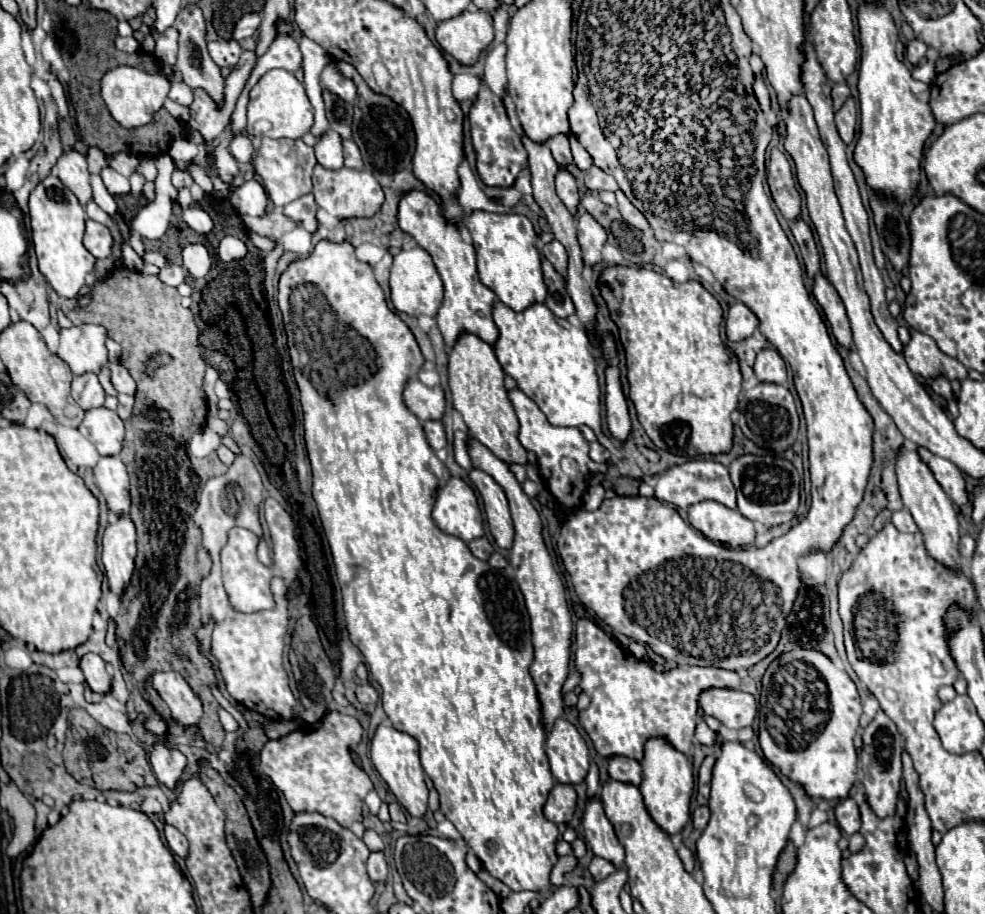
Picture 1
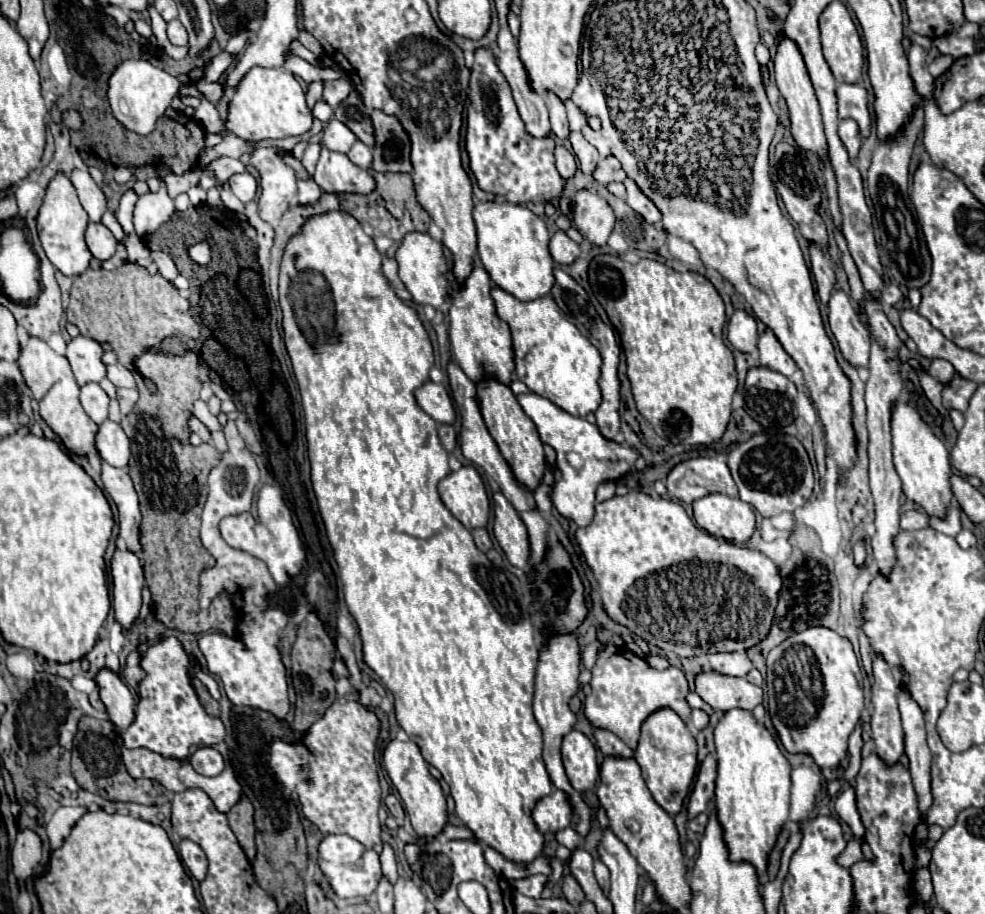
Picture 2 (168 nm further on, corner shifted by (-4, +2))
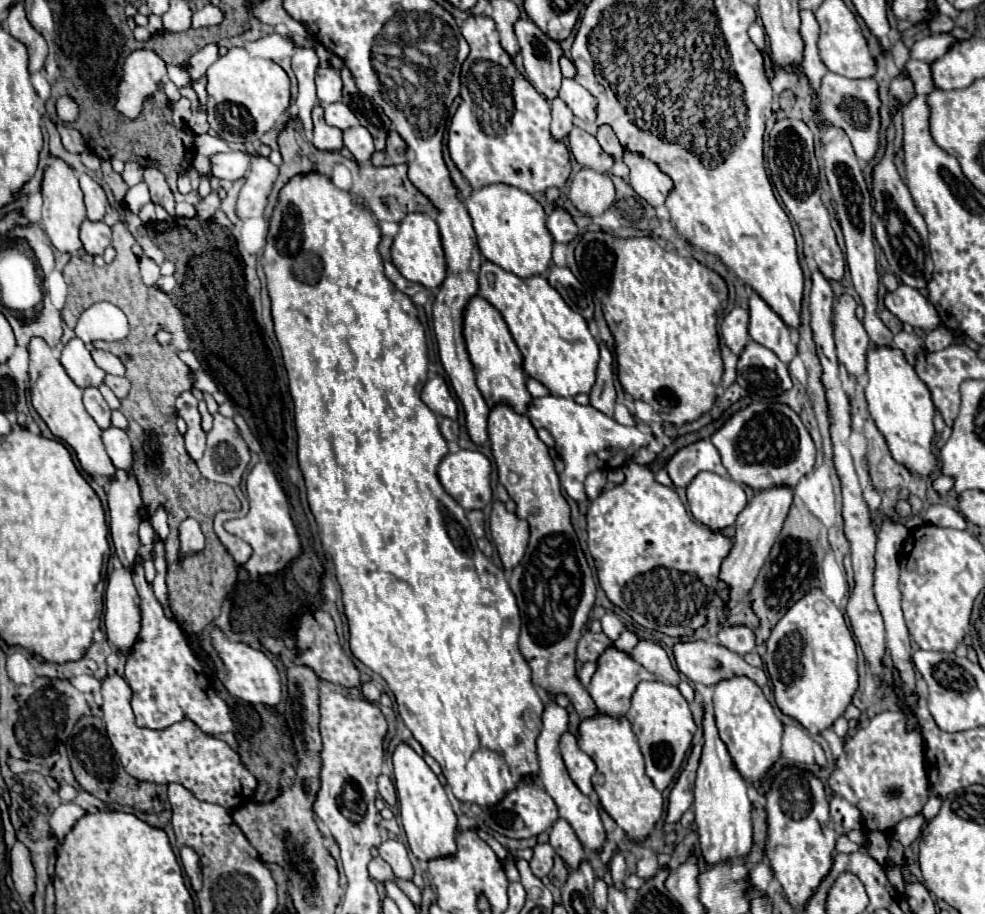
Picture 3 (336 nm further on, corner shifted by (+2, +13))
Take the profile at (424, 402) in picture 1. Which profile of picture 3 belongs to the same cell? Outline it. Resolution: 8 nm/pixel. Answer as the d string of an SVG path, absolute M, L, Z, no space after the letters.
M438 375L426 381L426 385L422 389L422 401L440 417L448 417L448 419L458 417L458 405L452 399L446 381Z

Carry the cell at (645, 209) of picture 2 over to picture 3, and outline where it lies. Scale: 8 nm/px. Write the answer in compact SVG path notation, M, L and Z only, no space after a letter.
M624 151L624 163L630 169L630 187L646 203L650 203L652 207L660 207L672 189L670 177L664 175L652 161L632 151Z

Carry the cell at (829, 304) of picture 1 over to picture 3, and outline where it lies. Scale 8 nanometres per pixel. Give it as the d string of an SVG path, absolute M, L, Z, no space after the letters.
M842 293L834 303L834 341L838 361L848 369L848 375L860 377L866 373L866 355L870 349L862 321L856 317L858 304L852 295Z

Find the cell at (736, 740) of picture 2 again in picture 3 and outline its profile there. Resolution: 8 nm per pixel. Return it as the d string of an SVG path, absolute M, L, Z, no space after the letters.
M734 677L732 681L716 683L712 707L720 739L728 747L734 769L750 787L762 787L764 777L780 757L782 723L776 717L774 707L768 703L762 689L754 681L748 681L748 677Z

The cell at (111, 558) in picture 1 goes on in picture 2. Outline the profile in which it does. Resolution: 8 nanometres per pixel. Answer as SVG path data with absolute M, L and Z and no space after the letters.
M116 550L112 558L112 608L116 622L130 630L140 614L144 572L136 554L128 550Z

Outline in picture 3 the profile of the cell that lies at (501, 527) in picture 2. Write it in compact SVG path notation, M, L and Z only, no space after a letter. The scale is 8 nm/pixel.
M494 501L490 515L490 533L504 567L510 571L524 557L530 535L528 521L520 519L516 513L510 513L502 501Z

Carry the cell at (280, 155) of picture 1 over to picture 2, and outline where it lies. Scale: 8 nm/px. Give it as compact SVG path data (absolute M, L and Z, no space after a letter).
M260 148L252 154L252 166L260 174L258 216L270 224L282 218L298 192L292 168L282 162L284 154L286 152L278 148Z

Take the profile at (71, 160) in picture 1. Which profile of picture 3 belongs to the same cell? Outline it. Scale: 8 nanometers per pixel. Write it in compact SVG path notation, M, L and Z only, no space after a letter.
M86 173L78 175L80 181L80 189L84 193L84 203L86 203L86 211L88 211L88 219L90 221L100 221L106 213L106 193L104 189Z

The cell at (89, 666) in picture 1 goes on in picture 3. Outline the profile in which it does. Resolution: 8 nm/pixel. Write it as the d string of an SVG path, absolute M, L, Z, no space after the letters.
M110 673L102 681L102 713L108 739L118 753L122 767L140 781L154 783L180 783L190 789L200 801L222 805L224 809L240 809L244 807L254 793L256 779L240 765L240 757L232 751L224 741L200 733L192 721L180 721L168 729L152 731L140 729L134 723L134 713L130 707L132 689L130 685L116 673Z

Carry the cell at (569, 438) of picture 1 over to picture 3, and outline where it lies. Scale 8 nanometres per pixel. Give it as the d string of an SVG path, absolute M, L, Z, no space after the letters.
M546 395L546 397L532 399L528 403L526 415L536 429L546 429L554 437L556 453L564 461L564 471L560 473L562 489L566 497L574 499L576 503L588 501L588 495L584 491L584 481L588 473L596 469L604 469L606 465L608 469L622 467L626 461L632 459L632 455L640 447L648 445L648 441L652 439L650 433L642 433L636 427L618 425L612 417L600 413L592 405L578 405L574 399L566 399L558 395Z

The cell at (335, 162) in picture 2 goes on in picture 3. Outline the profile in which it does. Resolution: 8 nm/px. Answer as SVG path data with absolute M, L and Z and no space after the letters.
M316 105L312 109L312 121L314 121L312 145L320 151L340 151L342 149L342 131L326 125L322 109L324 107L320 107L320 105Z

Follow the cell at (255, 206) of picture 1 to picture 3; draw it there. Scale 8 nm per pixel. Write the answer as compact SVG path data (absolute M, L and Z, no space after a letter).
M228 151L228 153L216 153L212 159L212 173L218 179L236 181L248 175L250 169L250 155L244 151Z

